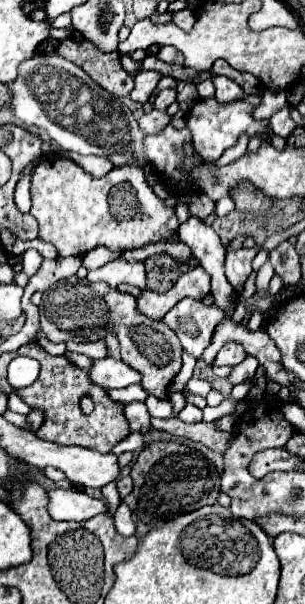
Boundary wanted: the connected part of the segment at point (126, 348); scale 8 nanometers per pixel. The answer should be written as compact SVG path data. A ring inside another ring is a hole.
M75 276L59 280L43 292L43 300L39 304L39 322L41 332L51 342L95 342L105 340L107 332L113 332L121 344L121 360L143 374L141 386L157 398L167 396L167 386L181 368L183 348L175 332L159 320L141 316L137 298L133 294L109 288L105 282L93 284Z

